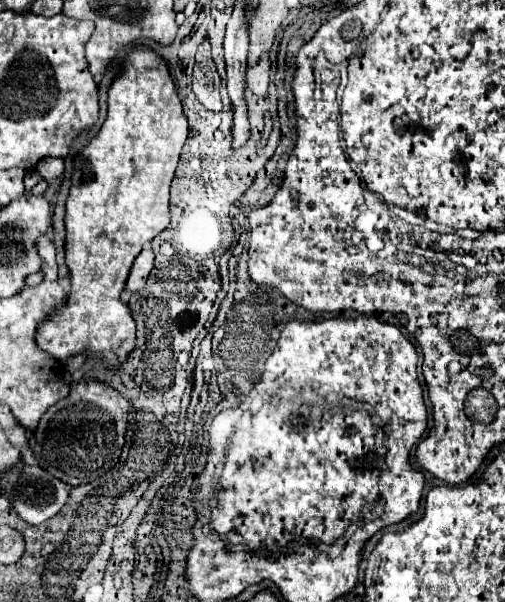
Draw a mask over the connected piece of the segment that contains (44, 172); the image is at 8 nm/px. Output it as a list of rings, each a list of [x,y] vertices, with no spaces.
[[[46,157],[38,163],[38,173],[48,181],[48,185],[52,185],[52,181],[56,177],[62,177],[64,173],[64,161],[62,159],[54,159],[54,157]]]

